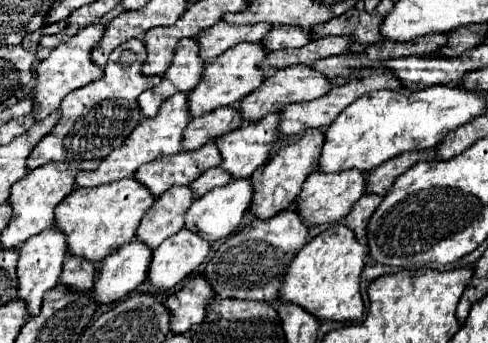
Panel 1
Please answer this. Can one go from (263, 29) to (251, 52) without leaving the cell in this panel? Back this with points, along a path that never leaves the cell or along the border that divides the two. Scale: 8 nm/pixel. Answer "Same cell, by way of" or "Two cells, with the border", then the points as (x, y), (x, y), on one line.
Two cells, with the border (205, 62), (215, 59), (224, 51), (238, 45), (238, 43), (262, 42)

